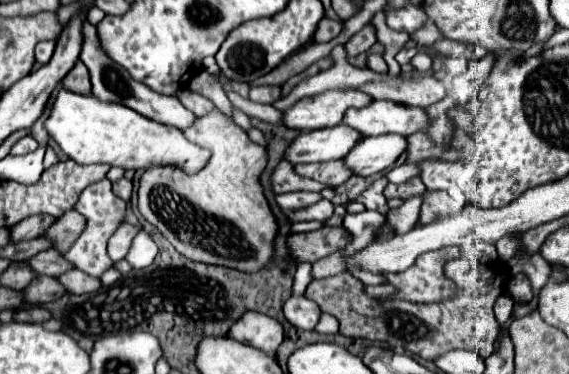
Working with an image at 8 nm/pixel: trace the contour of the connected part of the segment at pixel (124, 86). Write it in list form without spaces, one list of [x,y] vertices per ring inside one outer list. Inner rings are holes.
[[[88,21],[84,23],[84,45],[82,45],[82,53],[80,53],[82,63],[88,67],[90,71],[90,79],[92,79],[92,93],[102,99],[102,101],[110,101],[110,103],[120,103],[126,107],[132,107],[134,111],[142,113],[144,117],[150,117],[158,123],[164,125],[174,125],[178,129],[188,129],[194,125],[196,115],[190,113],[174,95],[160,95],[150,91],[146,85],[130,79],[128,71],[124,67],[118,67],[112,59],[108,59],[108,55],[104,55],[100,43],[98,43],[98,35],[96,35],[96,27],[92,27]]]

